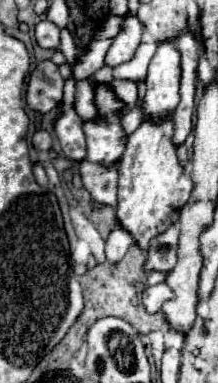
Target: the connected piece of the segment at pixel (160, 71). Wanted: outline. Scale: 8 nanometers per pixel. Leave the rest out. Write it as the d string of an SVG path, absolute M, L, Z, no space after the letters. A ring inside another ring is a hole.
M166 42L158 44L158 50L148 66L146 86L148 92L142 102L142 120L152 124L162 124L176 108L180 82L180 54Z

